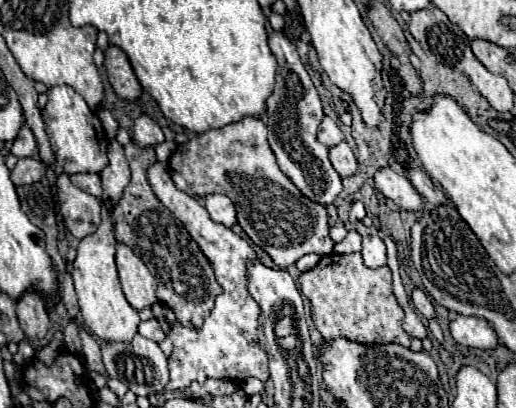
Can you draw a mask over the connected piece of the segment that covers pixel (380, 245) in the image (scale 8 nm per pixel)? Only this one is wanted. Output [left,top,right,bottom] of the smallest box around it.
[363,236,387,268]

